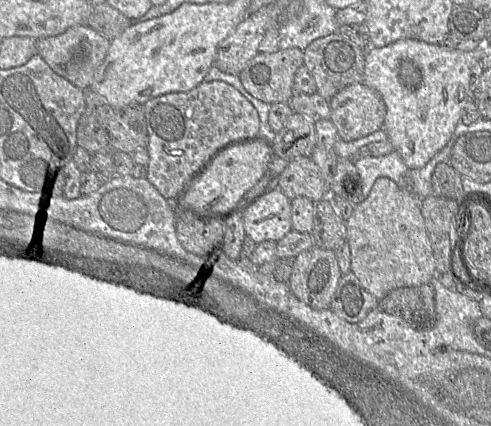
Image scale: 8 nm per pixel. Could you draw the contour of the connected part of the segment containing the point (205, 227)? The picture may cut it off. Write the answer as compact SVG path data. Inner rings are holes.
M176 217L176 232L181 245L189 252L207 256L221 247L225 223L219 220L201 222Z

